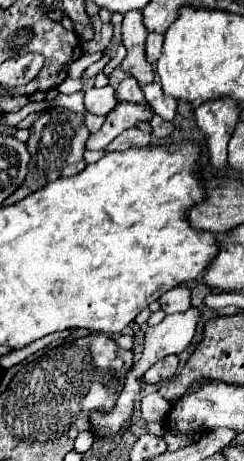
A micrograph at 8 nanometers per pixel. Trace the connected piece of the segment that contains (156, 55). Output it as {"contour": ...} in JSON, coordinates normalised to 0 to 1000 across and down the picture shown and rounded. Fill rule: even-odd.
{"contour":[[[615,72],[607,76],[607,85],[598,85],[598,124],[623,141],[656,128],[664,98],[672,98],[672,76],[656,76],[656,72]]]}

